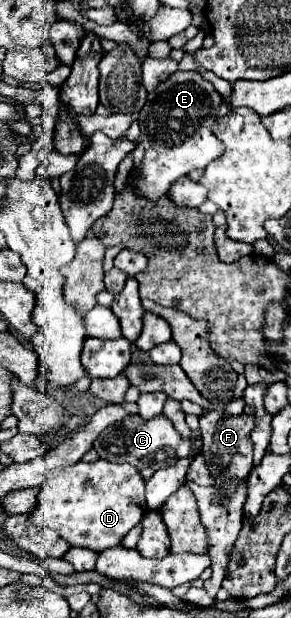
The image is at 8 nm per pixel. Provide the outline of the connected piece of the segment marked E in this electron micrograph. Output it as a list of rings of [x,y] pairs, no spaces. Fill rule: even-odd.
[[[178,70],[178,72],[170,74],[164,82],[160,82],[156,86],[156,90],[152,90],[148,94],[146,104],[138,114],[138,122],[140,122],[140,130],[142,130],[142,134],[138,138],[140,140],[138,148],[142,148],[144,154],[140,156],[140,154],[132,152],[134,154],[134,166],[138,168],[138,170],[134,170],[132,180],[138,186],[140,196],[146,196],[150,200],[158,200],[160,196],[164,196],[168,192],[168,188],[174,184],[174,180],[188,176],[192,170],[202,170],[210,164],[210,160],[216,160],[218,156],[222,156],[224,144],[212,132],[218,108],[220,108],[220,94],[210,82],[206,82],[200,76],[200,72]]]

